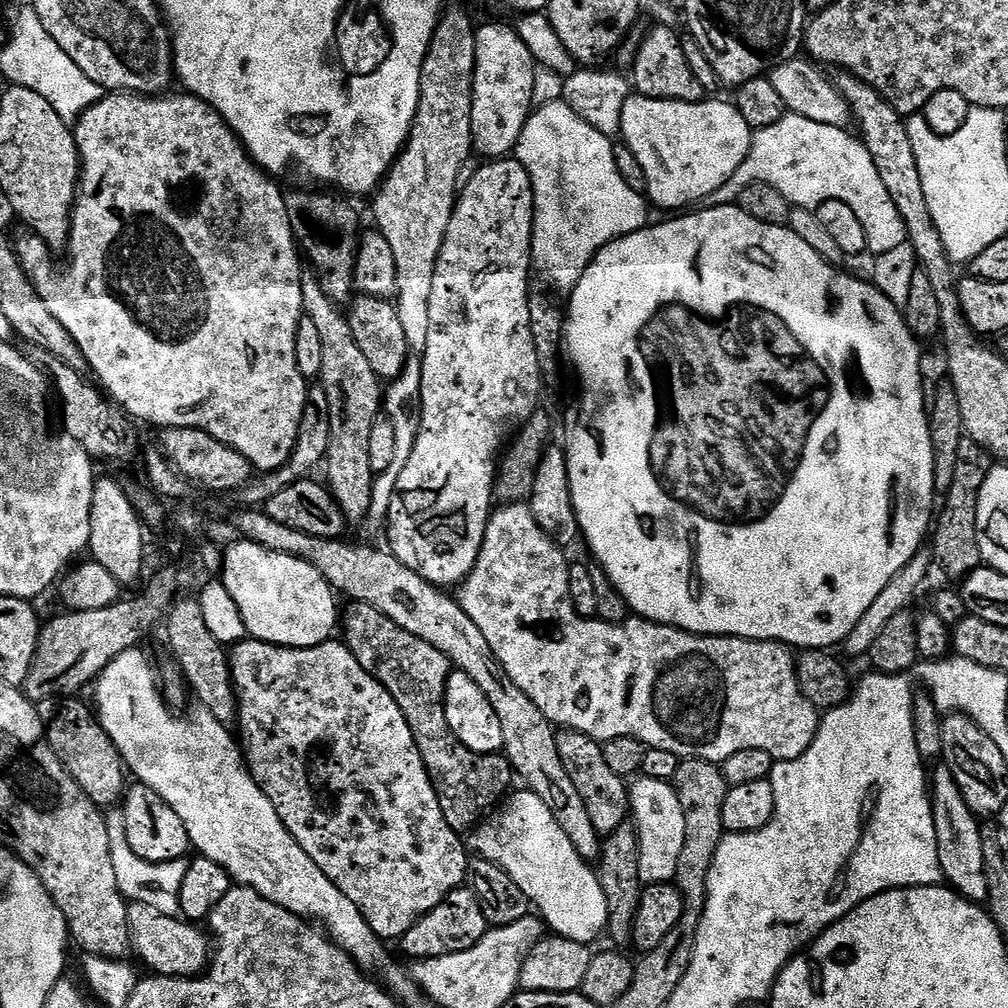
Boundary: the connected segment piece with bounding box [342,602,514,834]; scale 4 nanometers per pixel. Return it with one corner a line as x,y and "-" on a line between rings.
355,602
347,606
349,608
342,612
343,643
348,645
354,658
358,658
362,670
369,672
375,680
382,682
382,686
386,686
386,690
390,690
394,702
398,702
398,710
406,714
410,734
414,734
418,754
422,754
422,762
438,794
446,822
450,822
458,833
471,833
513,787
514,773
508,757
494,752
478,754
462,746
450,730
444,709
450,665
442,650
434,650
434,646
430,646
430,642
422,642
422,638
414,638
414,634
390,622
386,614
374,610
374,606

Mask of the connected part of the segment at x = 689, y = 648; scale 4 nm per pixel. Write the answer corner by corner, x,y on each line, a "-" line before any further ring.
505,503
497,507
488,517
486,534
476,559
476,565
464,583
459,585
458,599
462,610
470,614
474,626
482,630
486,642
490,642
490,650
496,655
496,660
506,670
506,674
546,714
546,718
557,729
572,728
576,732
586,734
590,738
605,742
623,736
630,736
640,740
648,748
670,750
670,754
681,758
695,758
709,760
711,764
723,765
730,754
738,754
738,750
766,750
773,761
797,760
804,756
806,750
816,737
820,729
821,713
805,698
798,686
796,677
796,656
793,649
777,640
743,640
737,636
696,636
692,632
683,632
680,628
667,628
664,624
656,624
653,620
629,618
621,624
608,624
597,618
579,616
570,602
570,586
568,585
569,557
563,556
561,545
552,541
538,526
531,507
527,503

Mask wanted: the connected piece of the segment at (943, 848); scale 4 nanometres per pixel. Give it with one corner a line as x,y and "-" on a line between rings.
936,766
930,772
930,799
932,801
932,817
934,818
934,834
938,838
938,862
942,866
942,874
947,887
958,895
973,902
984,902
988,899
986,874
982,862
982,842
984,832
980,828
981,821
976,813
966,806
966,798
954,782
954,774
947,766

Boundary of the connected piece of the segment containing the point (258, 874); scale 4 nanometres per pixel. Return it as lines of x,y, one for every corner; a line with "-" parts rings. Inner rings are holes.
137,646
126,650
122,654
118,654
118,658
114,662
110,662
106,666
106,670
101,672
94,681
94,689
96,688
96,704
94,703
94,711
97,720
99,720
102,730
106,730
106,734
110,738
110,742
114,742
114,746
118,750
120,759
124,761
127,771
136,775
135,779
139,783
150,786
150,790
154,790
154,794
158,794
158,798
162,798
162,802
166,802
166,806
170,806
170,810
174,810
174,814
178,814
178,818
182,818
182,826
186,826
186,834
188,835
188,843
193,849
196,848
201,857
210,862
218,862
218,866
222,866
222,870
226,870
226,874
241,888
252,888
258,894
262,894
262,898
266,898
270,902
274,902
278,906
282,906
286,910
290,910
295,916
303,916
309,922
315,922
323,927
324,931
332,938
333,944
337,944
344,952
351,956
352,961
361,968
365,973
376,974
376,971
383,966
388,960
388,952
385,941
374,934
374,930
370,930
370,926
366,922
366,918
358,910
358,906
354,906
354,902
350,902
350,898
346,898
346,894
342,894
342,890
338,890
338,886
334,886
334,882
330,882
330,878
326,878
326,874
322,874
322,870
318,870
314,858
310,858
310,854
306,854
306,850
302,850
302,846
298,846
298,842
294,842
294,838
290,834
290,830
286,830
286,826
282,826
282,818
278,818
278,810
274,810
274,802
270,802
270,798
266,798
266,794
254,782
254,778
248,772
248,765
244,762
242,749
238,743
237,737
232,736
229,729
222,722
218,722
214,718
214,714
210,714
206,709
197,707
196,712
192,712
189,716
175,716
168,709
168,704
164,701
164,696
160,693
160,676
156,673
156,668
152,665
150,657
144,653
143,647

